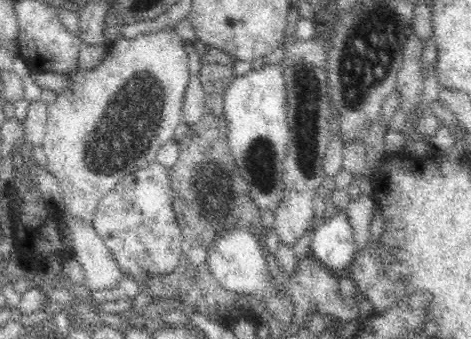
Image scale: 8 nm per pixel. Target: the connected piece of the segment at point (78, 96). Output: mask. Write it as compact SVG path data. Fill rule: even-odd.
M167 28L157 33L139 35L137 38L131 40L125 38L117 39L112 46L107 48L105 56L96 67L79 72L79 74L74 74L71 84L67 88L63 88L62 92L59 91L57 100L53 104L49 104L45 134L41 145L45 149L45 155L47 156L45 170L51 172L61 185L62 207L65 208L68 214L71 214L74 218L81 218L86 222L91 222L99 206L99 202L103 200L103 196L107 196L107 193L115 190L115 186L121 182L124 176L138 172L140 169L148 168L152 163L156 163L159 150L170 142L170 140L174 140L173 137L176 128L185 122L183 106L189 84L190 73L185 42L177 35L175 28Z

